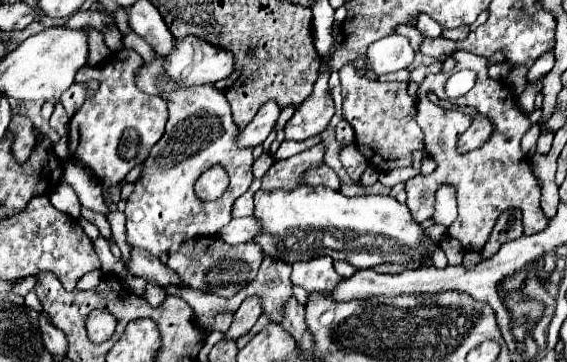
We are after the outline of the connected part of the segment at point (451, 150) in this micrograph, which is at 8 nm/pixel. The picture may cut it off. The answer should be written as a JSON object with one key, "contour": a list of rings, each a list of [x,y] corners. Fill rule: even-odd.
{"contour":[[[448,73],[428,75],[418,89],[416,121],[422,127],[424,137],[426,137],[424,139],[426,151],[438,163],[438,167],[430,175],[418,175],[418,177],[406,181],[406,204],[413,219],[417,223],[430,219],[438,187],[442,183],[450,183],[458,189],[458,215],[462,215],[462,223],[452,223],[448,227],[448,237],[460,241],[464,251],[482,249],[494,229],[498,215],[512,207],[522,211],[524,235],[534,235],[534,233],[544,231],[548,227],[548,219],[540,209],[540,187],[536,183],[536,177],[530,171],[528,159],[524,159],[524,153],[520,149],[520,139],[526,133],[526,129],[530,127],[530,121],[526,115],[522,115],[518,111],[514,95],[510,93],[510,89],[504,83],[490,79],[486,73],[480,73],[472,91],[457,99],[450,99],[453,104],[458,106],[474,107],[480,115],[486,115],[492,121],[492,137],[488,139],[488,143],[482,145],[480,149],[460,155],[456,151],[456,141],[458,141],[458,135],[469,128],[472,118],[458,110],[436,107],[428,99],[424,99],[428,91],[444,93],[446,79],[448,79]]]}

